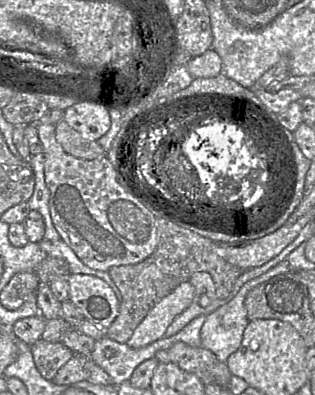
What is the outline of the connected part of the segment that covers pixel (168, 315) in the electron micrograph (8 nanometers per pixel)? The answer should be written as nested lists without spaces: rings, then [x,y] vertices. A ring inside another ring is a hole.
[[[189,281],[179,284],[150,309],[126,344],[137,349],[165,338],[169,325],[189,307],[193,297],[194,288]]]

